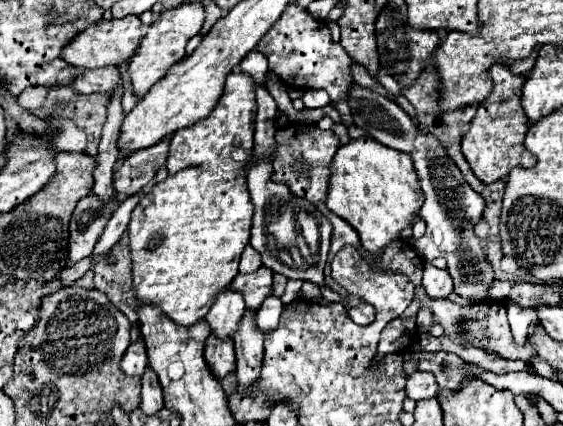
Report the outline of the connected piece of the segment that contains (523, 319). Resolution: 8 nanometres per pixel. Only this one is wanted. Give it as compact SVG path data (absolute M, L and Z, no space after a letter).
M506 300L504 306L508 310L508 320L510 320L510 328L512 328L514 340L520 345L524 344L529 338L528 326L532 322L538 322L536 312L528 310L528 308L522 308L522 306L518 306L516 302L510 302L510 300Z

